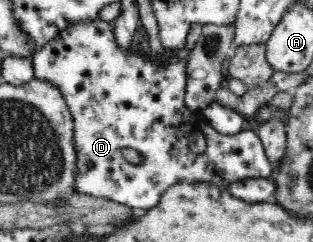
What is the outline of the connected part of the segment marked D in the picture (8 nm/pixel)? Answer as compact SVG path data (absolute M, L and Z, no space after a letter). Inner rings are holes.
M99 19L75 22L73 26L68 26L65 30L62 30L57 37L52 38L51 42L48 42L44 47L37 49L32 59L33 79L46 81L46 83L50 83L50 85L58 88L72 113L74 130L76 131L76 150L78 155L75 186L77 186L77 190L79 190L80 193L90 194L98 198L108 198L114 202L145 212L148 209L154 208L158 202L160 202L166 189L172 186L174 182L180 182L180 180L187 180L188 182L211 182L212 184L225 188L230 182L240 182L240 180L253 178L269 178L272 172L273 165L267 157L264 145L262 145L262 141L260 141L258 134L255 132L255 128L242 130L236 135L220 136L212 125L202 119L200 113L191 111L186 106L185 88L187 85L187 70L184 58L167 53L167 61L161 63L155 61L154 58L142 58L138 52L134 54L134 52L117 49L113 34L113 24L111 22ZM130 148L138 151L138 154L140 154L140 162L134 164L124 158L122 150Z

